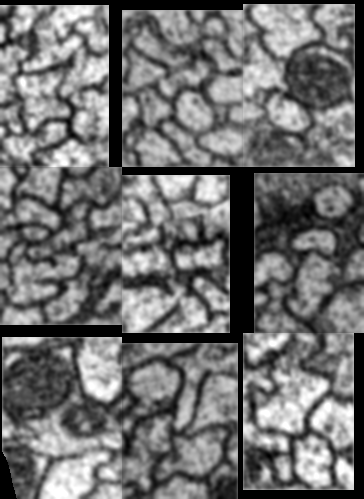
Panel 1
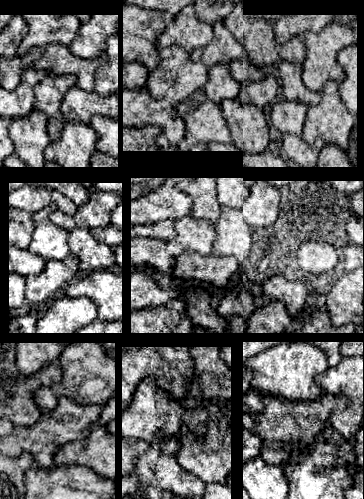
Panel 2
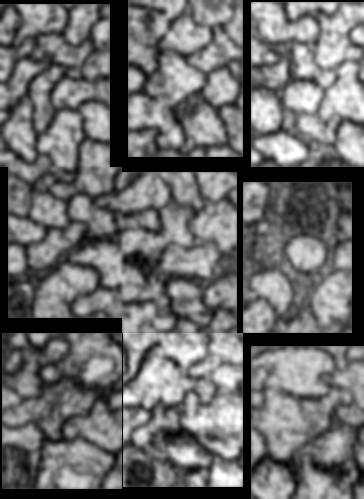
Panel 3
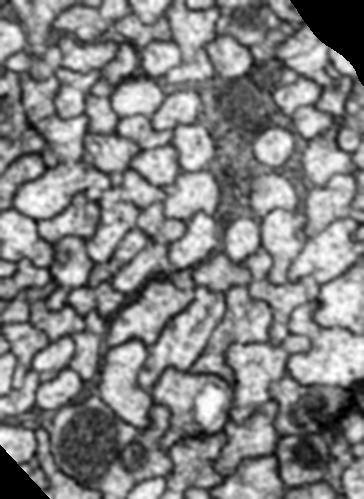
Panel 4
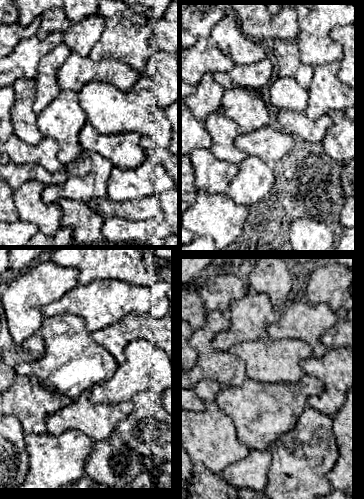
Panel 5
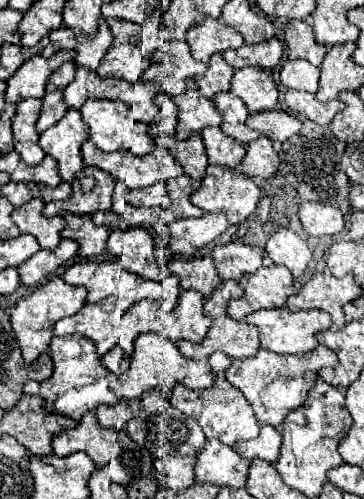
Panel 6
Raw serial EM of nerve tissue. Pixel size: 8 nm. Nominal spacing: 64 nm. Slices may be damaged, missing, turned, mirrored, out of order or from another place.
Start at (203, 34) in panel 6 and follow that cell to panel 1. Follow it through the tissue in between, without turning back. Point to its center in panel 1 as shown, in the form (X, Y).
(144, 72)

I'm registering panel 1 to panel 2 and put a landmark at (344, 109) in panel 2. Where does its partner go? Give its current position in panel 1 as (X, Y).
(272, 55)

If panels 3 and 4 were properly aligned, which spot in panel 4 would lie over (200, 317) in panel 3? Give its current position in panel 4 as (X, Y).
(242, 279)

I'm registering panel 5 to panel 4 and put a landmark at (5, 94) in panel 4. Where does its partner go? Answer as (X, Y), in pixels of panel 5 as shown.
(150, 8)

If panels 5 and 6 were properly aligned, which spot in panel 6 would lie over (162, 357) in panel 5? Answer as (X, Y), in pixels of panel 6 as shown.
(174, 354)

